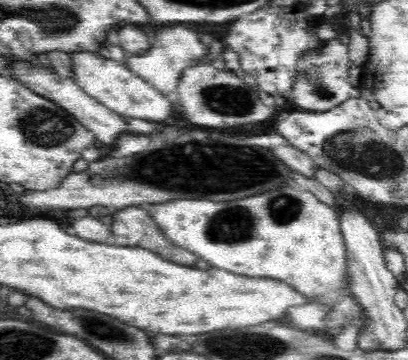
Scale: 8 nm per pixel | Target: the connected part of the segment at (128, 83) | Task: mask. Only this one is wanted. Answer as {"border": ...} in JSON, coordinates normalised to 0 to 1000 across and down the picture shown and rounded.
{"border":[[[174,144],[179,211],[174,217],[218,264],[252,294],[287,311],[299,325],[395,339],[419,328],[424,286],[370,231],[336,211],[306,178],[250,161],[238,144]]]}

